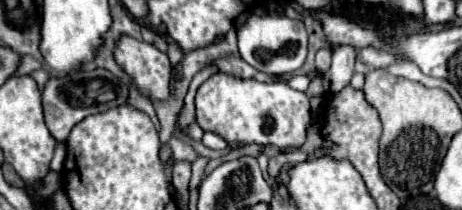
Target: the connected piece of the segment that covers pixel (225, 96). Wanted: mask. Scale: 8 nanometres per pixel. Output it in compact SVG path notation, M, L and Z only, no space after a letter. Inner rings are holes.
M214 74L210 76L196 92L196 122L200 124L202 130L220 134L234 144L272 144L278 148L300 148L306 142L306 130L312 122L310 116L310 100L304 92L292 90L284 82L256 82L256 80L240 80L228 74Z

